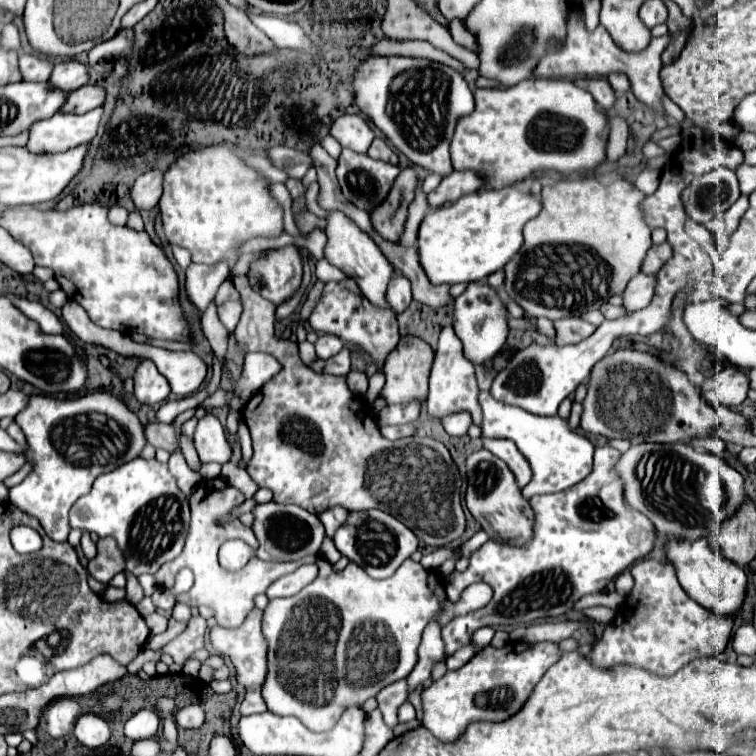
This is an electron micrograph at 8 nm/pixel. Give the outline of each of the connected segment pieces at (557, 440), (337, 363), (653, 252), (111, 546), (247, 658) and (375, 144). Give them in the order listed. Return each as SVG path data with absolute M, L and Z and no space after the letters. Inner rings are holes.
M480 391L480 405L484 411L482 437L514 441L516 447L522 451L522 455L532 465L534 477L522 489L526 499L530 499L532 495L538 495L538 493L564 491L564 489L580 483L582 479L586 479L590 475L594 445L582 433L574 433L568 427L568 423L564 419L560 419L558 415L556 417L532 415L524 409L498 403L488 391Z
M342 349L338 355L330 357L330 361L316 359L310 363L310 367L318 373L330 373L330 375L346 375L350 371L350 351Z
M668 243L652 245L652 247L648 249L648 255L646 255L646 259L644 259L640 271L646 273L646 275L658 273L658 269L670 259L670 255L672 255L672 251L670 251L670 245L668 245Z
M100 537L98 543L98 555L94 557L94 561L88 563L88 571L104 585L110 583L110 579L116 575L116 573L122 573L126 569L126 561L124 561L124 555L122 551L118 549L114 537Z
M254 607L248 613L246 621L236 629L224 629L220 625L212 627L210 629L210 643L212 643L212 647L218 655L230 657L230 661L236 669L236 679L242 687L252 689L252 687L262 687L264 685L266 675L268 675L268 659L266 659L268 641L262 635L262 611L258 607Z
M374 139L374 141L372 141L372 145L370 145L370 149L368 149L368 155L370 155L372 159L380 159L380 161L398 165L396 153L394 153L382 139Z

